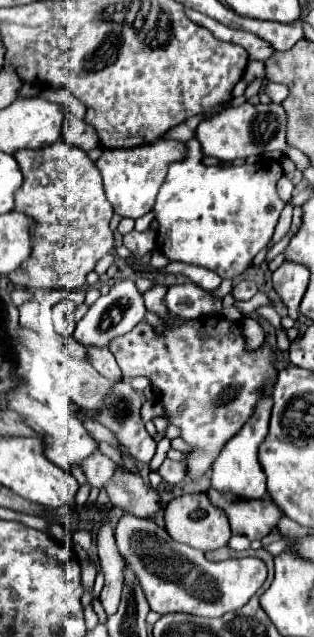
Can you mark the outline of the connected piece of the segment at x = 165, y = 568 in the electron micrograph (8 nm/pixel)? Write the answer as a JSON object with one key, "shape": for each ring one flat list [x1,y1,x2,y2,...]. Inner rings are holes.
{"shape":[[123,514,117,522,115,528,115,540,119,554,127,562,127,566,135,572,137,580,141,582,141,588,145,590,145,598,151,606,153,612,159,614,169,614,169,612,187,612,187,614,197,614,197,616,207,616,207,618,217,618,227,612,239,610,249,602,249,598,263,586,267,578,267,568,261,558,233,558,233,560,223,560,223,562,209,562,201,550,189,548,187,544,175,542,169,532,161,526,157,526,153,520,137,518,131,514]]}

